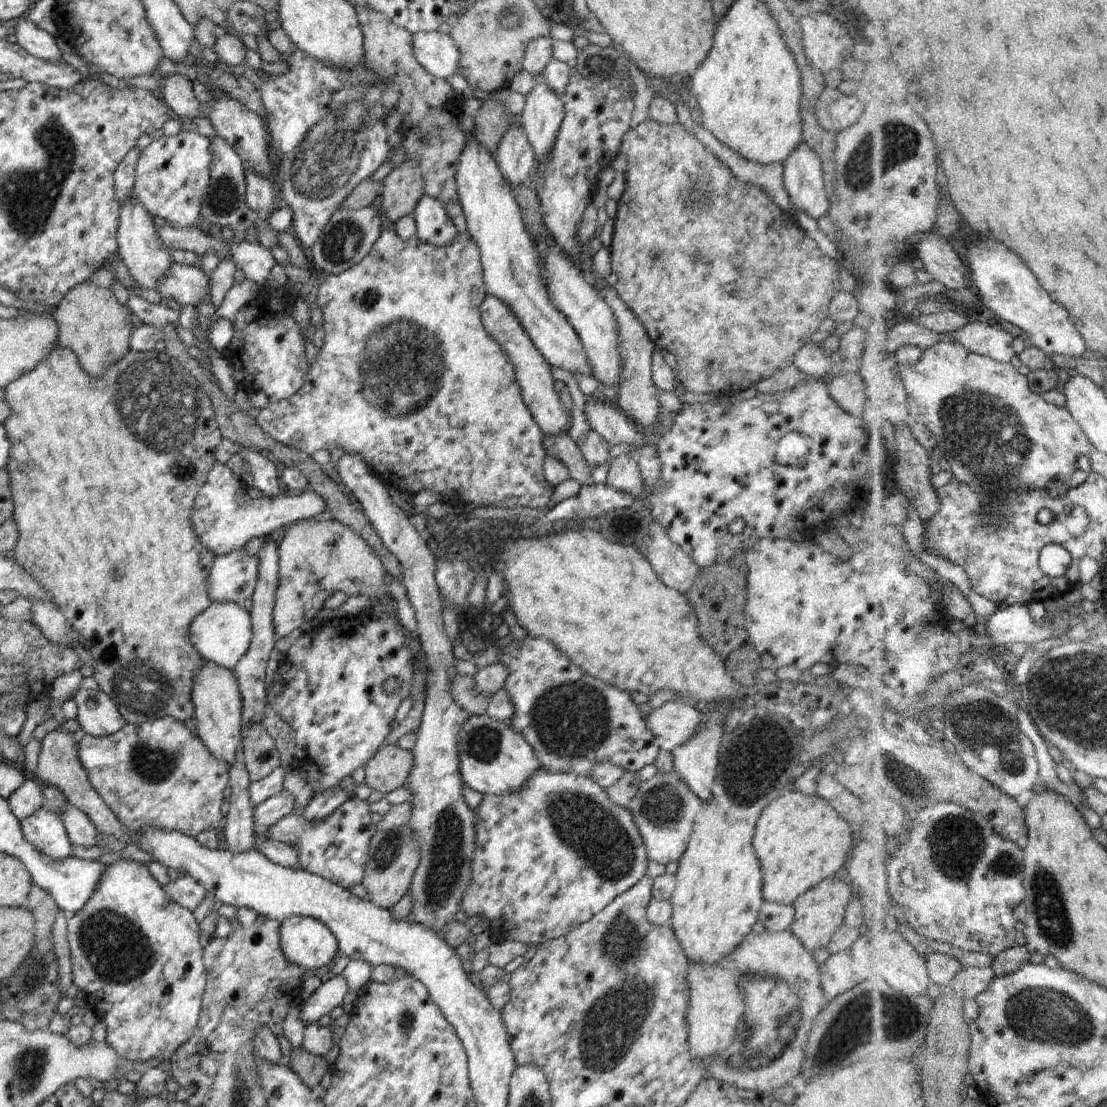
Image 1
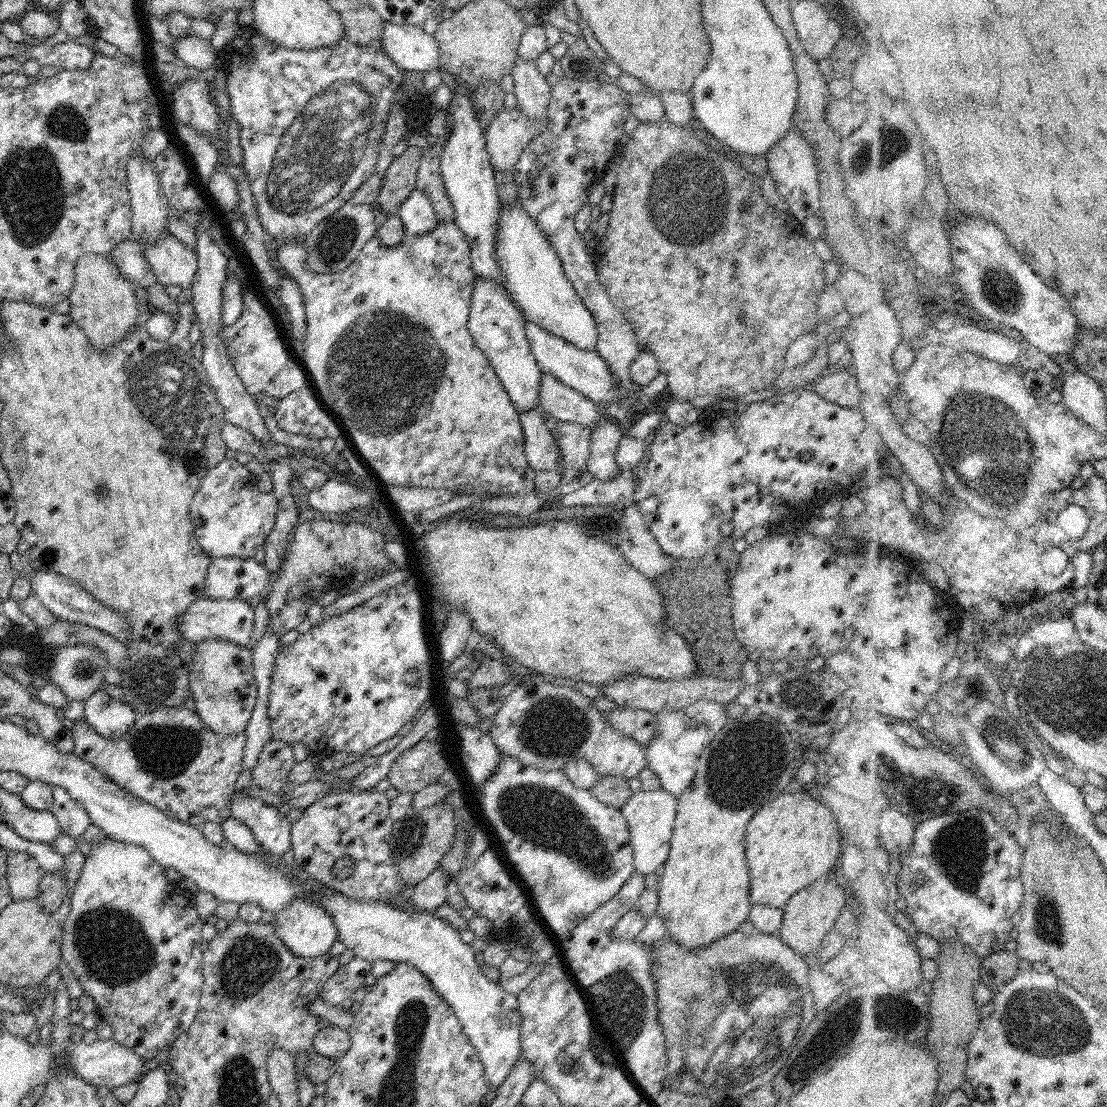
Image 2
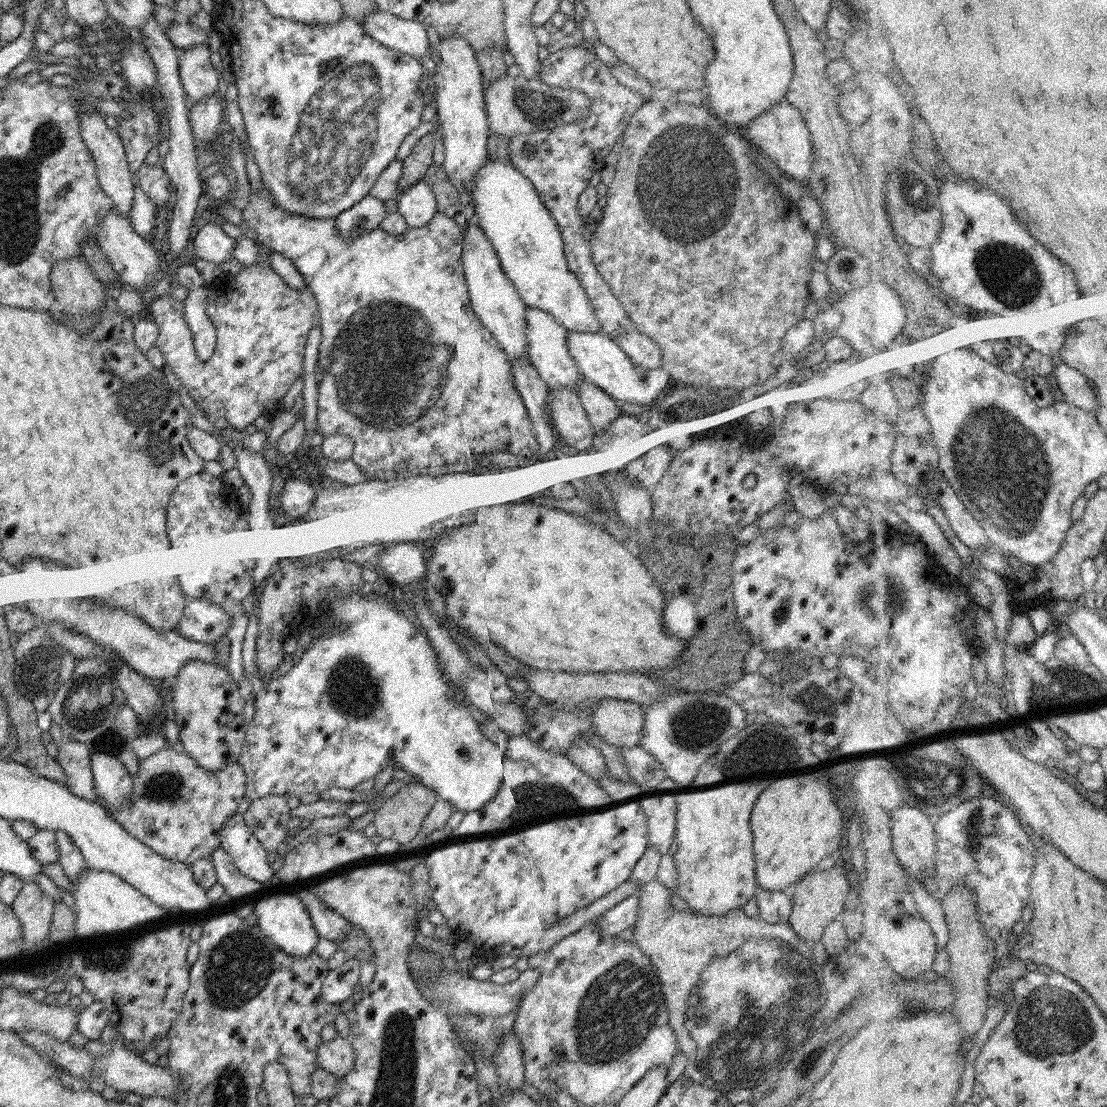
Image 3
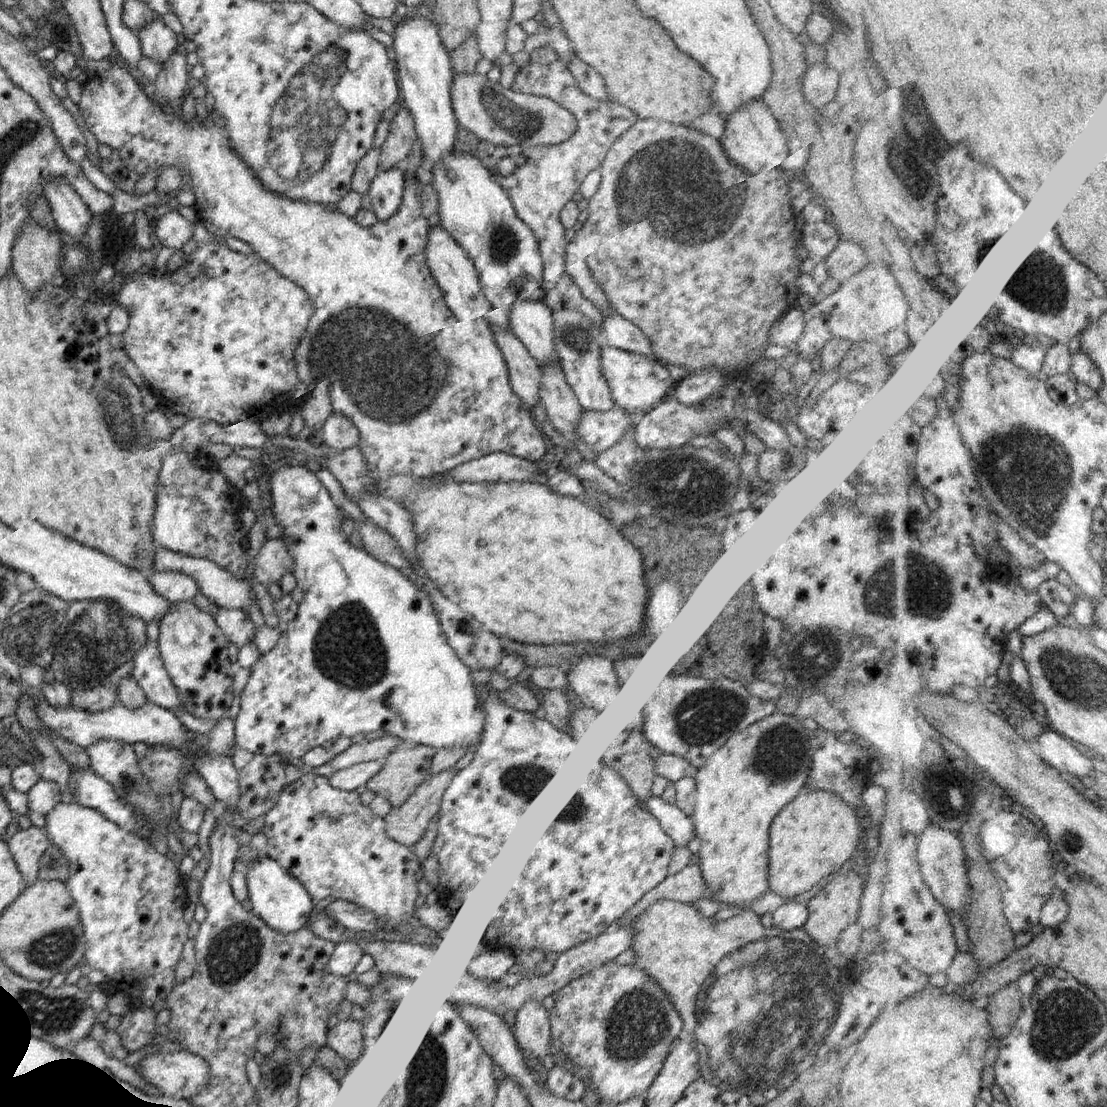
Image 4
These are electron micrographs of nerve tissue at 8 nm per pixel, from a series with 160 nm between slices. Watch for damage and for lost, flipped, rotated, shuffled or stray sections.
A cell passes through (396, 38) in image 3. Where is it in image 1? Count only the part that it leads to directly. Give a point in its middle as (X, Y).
(434, 50)

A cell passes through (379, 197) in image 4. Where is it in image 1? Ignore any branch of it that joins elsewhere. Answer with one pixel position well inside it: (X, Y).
(433, 224)

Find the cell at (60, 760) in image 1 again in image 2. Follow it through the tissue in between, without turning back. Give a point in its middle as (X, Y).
(4, 695)

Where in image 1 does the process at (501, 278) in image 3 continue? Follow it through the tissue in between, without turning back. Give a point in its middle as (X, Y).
(533, 374)

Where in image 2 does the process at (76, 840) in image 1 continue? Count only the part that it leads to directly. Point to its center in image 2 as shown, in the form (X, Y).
(74, 822)

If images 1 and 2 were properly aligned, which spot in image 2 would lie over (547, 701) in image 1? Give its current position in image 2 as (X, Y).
(529, 709)

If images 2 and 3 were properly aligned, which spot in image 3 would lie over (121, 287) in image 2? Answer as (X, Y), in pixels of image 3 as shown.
(105, 300)

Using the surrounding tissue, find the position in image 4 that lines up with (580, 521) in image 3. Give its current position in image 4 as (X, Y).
(580, 504)

